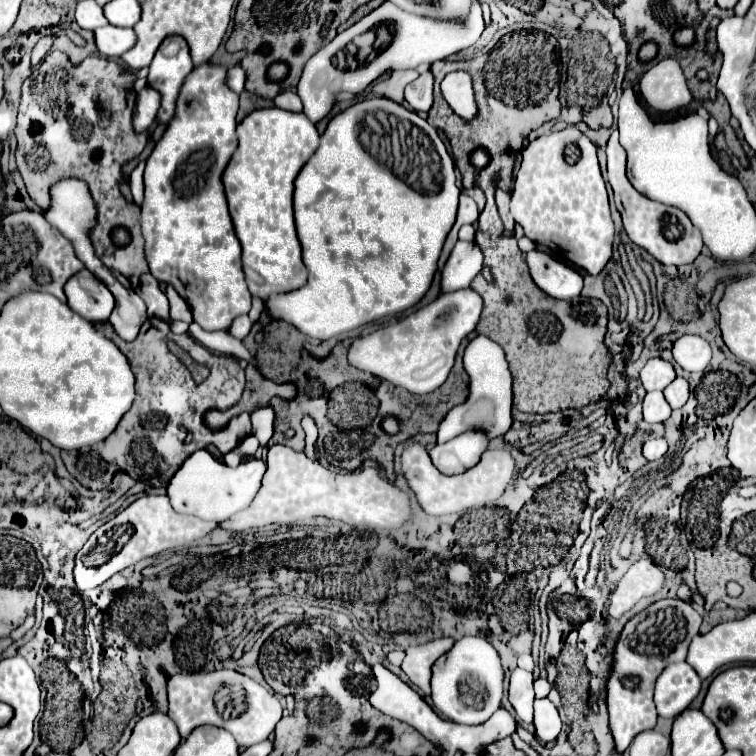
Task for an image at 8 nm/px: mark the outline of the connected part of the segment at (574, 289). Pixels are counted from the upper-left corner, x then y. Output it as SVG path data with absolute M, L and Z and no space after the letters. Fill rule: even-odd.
M553 257L539 261L529 259L527 267L535 285L553 299L569 301L573 297L579 297L579 291L583 289L583 277L575 269L561 261L555 261Z

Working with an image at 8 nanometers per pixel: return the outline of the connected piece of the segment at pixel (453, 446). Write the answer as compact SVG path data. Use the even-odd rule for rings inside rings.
M469 431L447 443L441 443L441 445L437 443L429 451L429 457L441 473L457 475L473 467L479 461L481 453L487 449L487 445L489 445L489 439L483 433Z

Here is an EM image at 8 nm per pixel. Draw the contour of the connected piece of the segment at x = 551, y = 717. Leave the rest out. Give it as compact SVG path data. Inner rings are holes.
M535 699L535 713L533 713L533 725L535 725L535 737L539 741L555 741L561 731L561 717L555 709L555 705L549 699Z

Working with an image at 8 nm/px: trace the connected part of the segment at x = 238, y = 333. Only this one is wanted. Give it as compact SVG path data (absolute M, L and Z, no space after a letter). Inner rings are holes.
M241 315L234 319L228 332L237 339L243 340L252 328L248 315Z

